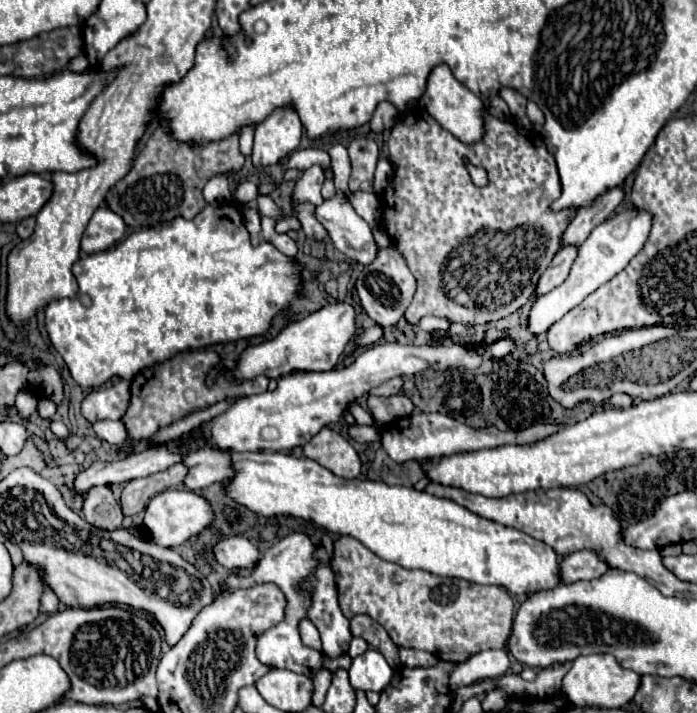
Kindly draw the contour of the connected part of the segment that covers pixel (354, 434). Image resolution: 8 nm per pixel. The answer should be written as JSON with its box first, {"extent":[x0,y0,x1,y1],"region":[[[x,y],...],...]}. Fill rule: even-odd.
{"extent":[349,426,379,442],"region":[[[349,426],[349,434],[351,438],[355,438],[357,442],[377,442],[379,440],[379,430],[377,428],[371,428],[371,426]]]}

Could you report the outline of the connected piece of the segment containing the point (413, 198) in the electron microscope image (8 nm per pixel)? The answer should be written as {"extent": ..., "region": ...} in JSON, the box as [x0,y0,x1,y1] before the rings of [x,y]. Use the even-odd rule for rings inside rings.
{"extent":[381,110,577,326],"region":[[[413,110],[393,126],[393,132],[389,138],[389,158],[395,168],[395,178],[391,180],[391,184],[385,188],[385,192],[381,196],[381,210],[383,210],[381,216],[383,216],[383,224],[385,224],[385,230],[389,234],[393,246],[403,254],[411,274],[417,278],[417,292],[413,296],[411,306],[405,312],[407,322],[417,324],[423,316],[431,314],[437,318],[447,318],[449,322],[459,322],[459,324],[469,324],[469,326],[485,326],[485,324],[491,324],[495,320],[501,320],[505,316],[513,314],[523,304],[527,304],[527,300],[535,294],[535,284],[539,282],[539,276],[545,272],[545,268],[549,266],[553,256],[559,252],[559,248],[561,248],[559,240],[561,240],[563,232],[567,230],[567,224],[571,224],[571,220],[575,218],[575,212],[577,212],[577,208],[567,208],[563,212],[551,212],[551,202],[561,196],[561,184],[559,184],[555,158],[547,152],[543,138],[537,132],[527,132],[517,122],[503,122],[503,120],[497,120],[495,116],[491,116],[489,112],[485,112],[485,138],[473,146],[467,146],[467,144],[459,142],[457,138],[453,138],[445,128],[441,128],[441,124],[435,118],[431,118],[425,110]],[[463,158],[469,158],[469,162],[473,166],[485,168],[487,178],[489,178],[487,186],[479,188],[473,184],[469,172],[463,166]]]}

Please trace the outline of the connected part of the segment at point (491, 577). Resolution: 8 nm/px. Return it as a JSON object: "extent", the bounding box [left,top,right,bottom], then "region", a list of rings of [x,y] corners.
{"extent":[227,452,559,596],"region":[[[235,452],[233,466],[235,476],[227,484],[227,494],[245,508],[261,516],[289,514],[295,518],[305,518],[317,526],[333,532],[347,534],[371,552],[387,562],[395,562],[409,570],[425,570],[437,576],[463,578],[477,584],[503,586],[517,596],[529,596],[539,590],[551,590],[559,584],[559,556],[545,542],[519,532],[515,528],[491,522],[467,510],[453,500],[431,496],[407,486],[389,486],[375,480],[347,480],[339,478],[311,458],[295,458],[281,452]]]}

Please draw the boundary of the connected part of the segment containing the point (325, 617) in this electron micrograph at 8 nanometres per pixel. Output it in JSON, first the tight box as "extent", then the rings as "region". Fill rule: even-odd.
{"extent":[303,536,351,658],"region":[[[325,536],[321,540],[321,546],[317,550],[317,558],[319,558],[319,566],[315,570],[315,574],[303,584],[303,588],[313,592],[313,606],[309,610],[309,620],[317,626],[319,634],[321,634],[321,642],[323,642],[323,652],[329,658],[337,658],[341,654],[347,654],[349,642],[351,642],[351,630],[349,630],[349,620],[343,616],[339,602],[337,602],[337,586],[335,586],[335,574],[331,570],[331,556],[333,556],[333,540],[329,536]]]}

